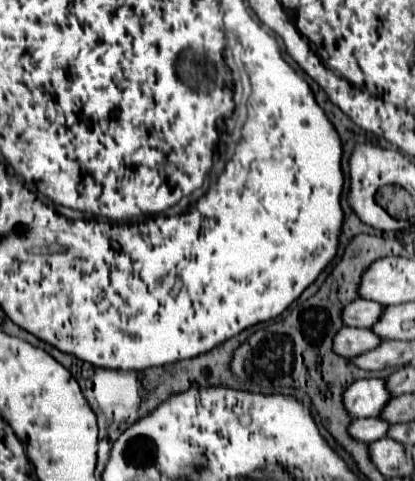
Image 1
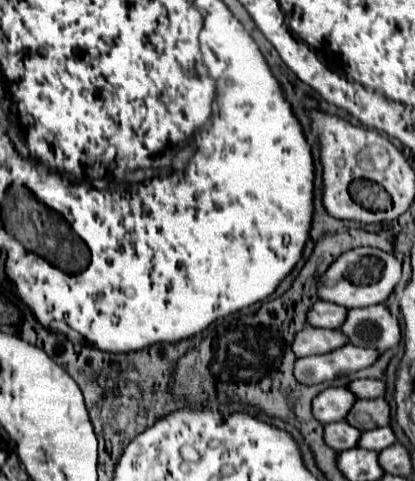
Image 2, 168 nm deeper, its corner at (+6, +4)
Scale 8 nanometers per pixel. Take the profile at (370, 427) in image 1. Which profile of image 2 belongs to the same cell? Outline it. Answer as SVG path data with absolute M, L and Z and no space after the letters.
M341 420L341 422L331 422L325 426L325 442L337 450L337 452L343 452L343 450L349 450L349 448L355 448L357 446L357 440L361 438L361 430L359 428L353 428L349 422Z

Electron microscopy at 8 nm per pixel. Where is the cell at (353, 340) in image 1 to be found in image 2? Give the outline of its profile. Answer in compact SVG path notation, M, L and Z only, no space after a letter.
M307 326L305 330L297 332L293 350L297 356L313 356L313 354L327 354L341 346L345 346L349 340L341 330L325 330L325 328L313 328Z

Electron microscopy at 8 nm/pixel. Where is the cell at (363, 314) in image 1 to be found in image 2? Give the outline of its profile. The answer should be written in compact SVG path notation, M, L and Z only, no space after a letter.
M319 300L309 310L307 320L311 326L317 326L317 328L341 328L347 312L349 310L341 308L339 304L329 304L325 300Z

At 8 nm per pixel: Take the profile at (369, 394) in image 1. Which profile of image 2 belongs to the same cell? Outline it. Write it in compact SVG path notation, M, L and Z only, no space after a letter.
M331 386L313 400L313 414L323 424L339 422L345 420L349 408L353 408L355 402L357 396L353 396L353 392L349 392L347 386Z

